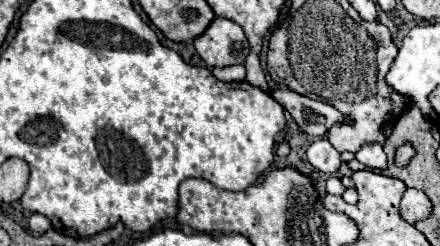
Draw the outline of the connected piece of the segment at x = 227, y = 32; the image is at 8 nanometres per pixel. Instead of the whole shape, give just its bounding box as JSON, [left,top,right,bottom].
[194,16,250,66]

